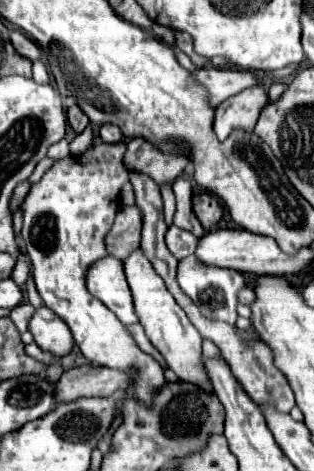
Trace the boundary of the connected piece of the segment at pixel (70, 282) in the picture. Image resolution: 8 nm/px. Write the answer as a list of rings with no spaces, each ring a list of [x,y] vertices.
[[[98,143],[80,159],[66,157],[54,163],[42,177],[42,183],[30,187],[22,203],[22,241],[32,259],[32,277],[44,305],[68,323],[84,357],[112,369],[132,367],[136,371],[136,383],[126,397],[134,395],[142,403],[150,403],[152,391],[166,383],[160,363],[140,351],[116,315],[86,289],[88,267],[108,255],[104,237],[118,211],[120,187],[128,181],[124,153],[124,143]]]

